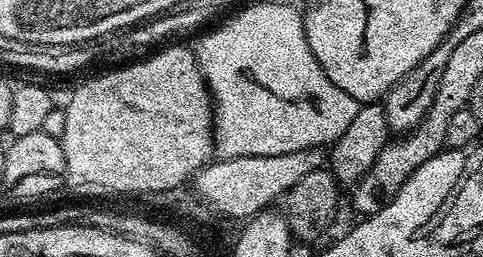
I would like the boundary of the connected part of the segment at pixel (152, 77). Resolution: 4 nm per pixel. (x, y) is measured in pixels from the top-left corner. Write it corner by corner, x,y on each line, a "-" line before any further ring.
174,45
171,49
162,49
151,55
147,61
138,61
135,65
126,65
123,69
114,69
111,73
102,73
91,81
86,81
64,105
64,135
60,138
66,164
66,185
95,185
98,189
107,189
110,193
143,193
149,195
165,188
185,186
194,174
202,169
215,156
214,151
214,107
210,99
210,90
198,70
198,58
193,48
185,49

